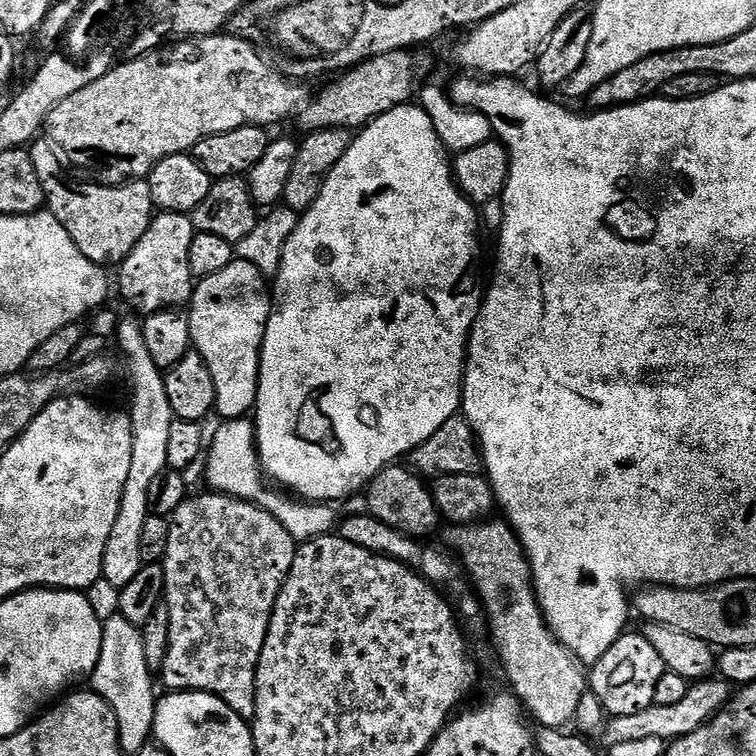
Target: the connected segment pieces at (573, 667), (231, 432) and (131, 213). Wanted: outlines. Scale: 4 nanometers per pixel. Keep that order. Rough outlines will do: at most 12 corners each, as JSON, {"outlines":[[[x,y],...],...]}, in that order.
{"outlines":[[[507,519],[449,527],[512,695],[564,730],[585,665],[548,627]],[[251,419],[224,420],[206,452],[213,493],[265,508],[298,542],[327,536],[331,503],[266,483]],[[51,140],[30,151],[46,211],[105,270],[154,215],[147,179],[87,184]]]}

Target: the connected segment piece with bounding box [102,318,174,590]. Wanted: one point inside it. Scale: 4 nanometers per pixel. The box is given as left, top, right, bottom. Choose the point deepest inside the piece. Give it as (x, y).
(151, 416)

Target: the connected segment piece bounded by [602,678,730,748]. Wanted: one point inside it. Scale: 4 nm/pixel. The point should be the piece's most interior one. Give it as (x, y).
(705, 699)

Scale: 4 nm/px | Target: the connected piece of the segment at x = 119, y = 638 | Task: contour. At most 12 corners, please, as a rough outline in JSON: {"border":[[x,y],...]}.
{"border":[[103,621],[91,691],[118,718],[120,748],[153,739],[158,692],[142,632]]}

